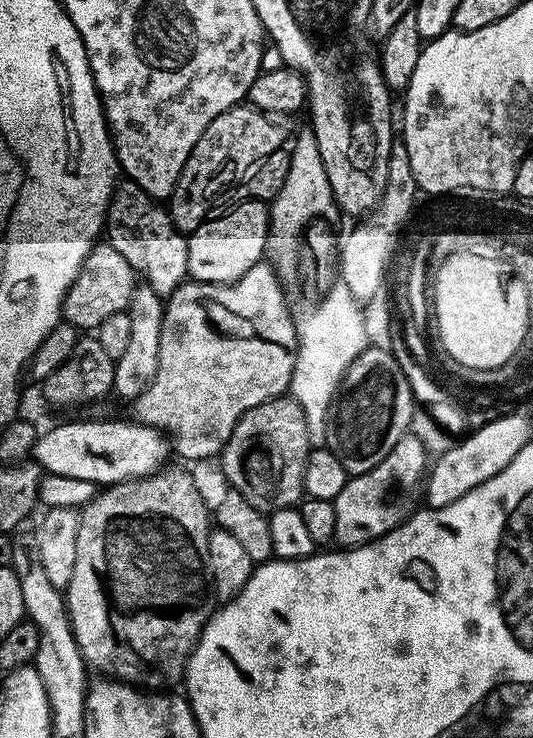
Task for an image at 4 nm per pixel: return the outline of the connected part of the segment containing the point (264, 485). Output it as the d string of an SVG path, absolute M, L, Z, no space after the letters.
M285 394L242 414L218 463L234 491L242 494L250 506L271 514L299 505L304 496L304 471L309 451L306 414L302 414L302 406L298 406L291 395Z

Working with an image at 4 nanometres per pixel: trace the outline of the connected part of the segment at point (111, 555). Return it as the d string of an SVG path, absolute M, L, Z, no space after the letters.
M165 466L160 471L143 476L137 480L124 480L121 484L107 485L97 491L89 504L85 504L78 519L78 559L74 562L74 578L70 578L66 589L68 618L72 622L72 633L84 655L85 664L93 669L101 668L105 677L119 680L133 686L155 686L160 690L168 690L171 684L180 684L184 672L188 668L188 659L194 649L206 622L214 611L214 593L212 575L208 565L208 534L210 531L210 508L204 505L204 496L196 485L196 480L188 472L180 468Z

